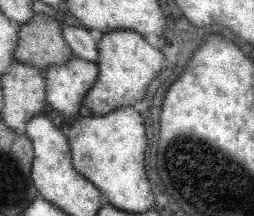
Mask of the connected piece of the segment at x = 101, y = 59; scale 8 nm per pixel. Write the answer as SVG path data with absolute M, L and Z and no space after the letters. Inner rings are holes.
M125 29L104 32L97 42L98 79L82 98L84 113L101 116L118 107L138 105L144 97L146 85L158 73L158 67L162 69L164 59L158 50L150 47L138 32Z

